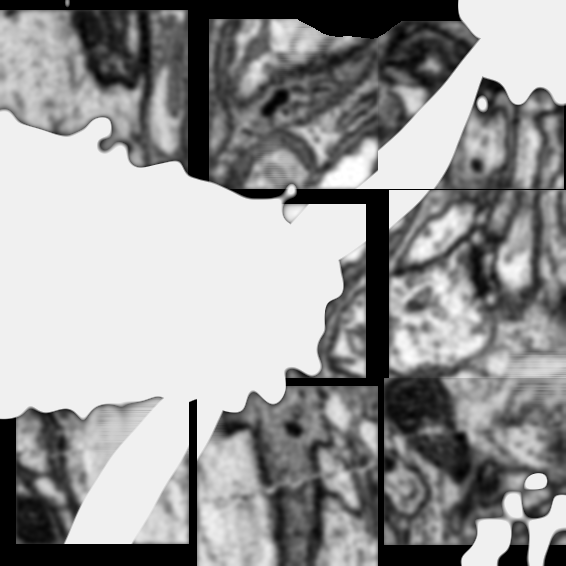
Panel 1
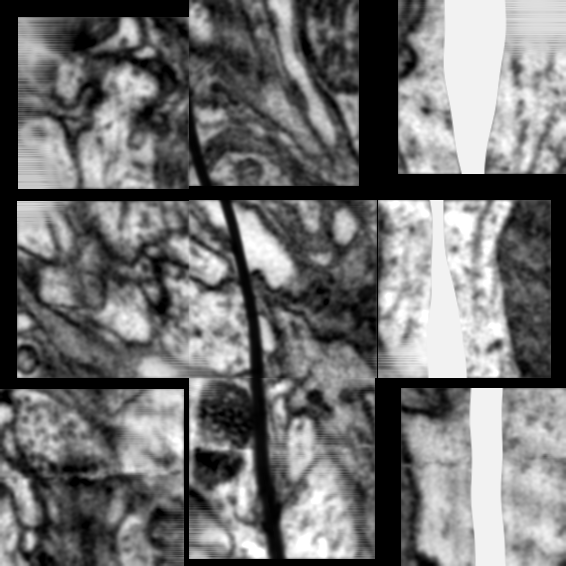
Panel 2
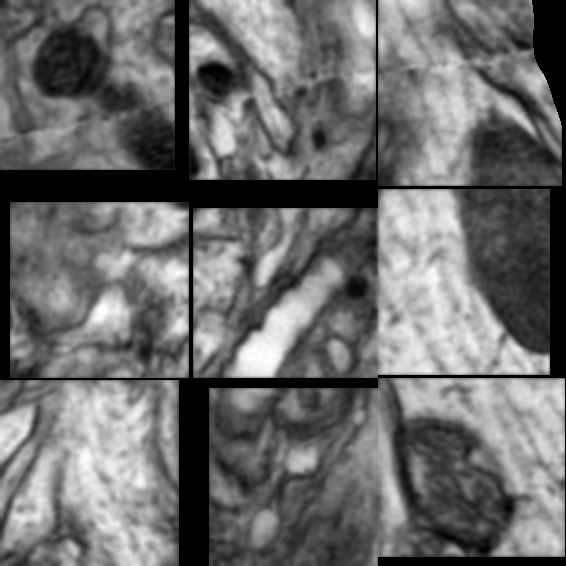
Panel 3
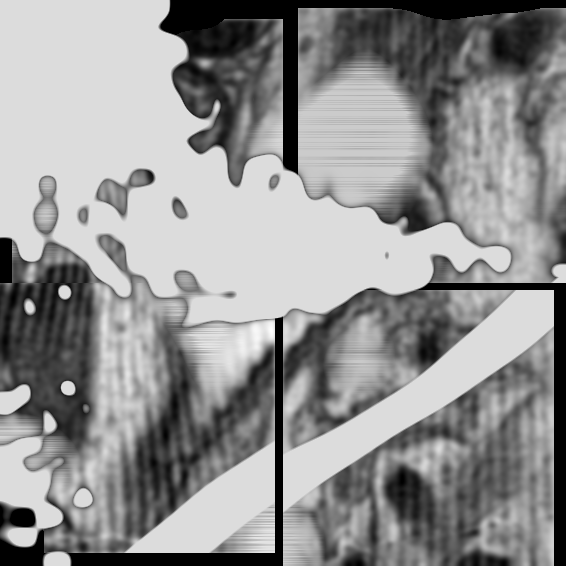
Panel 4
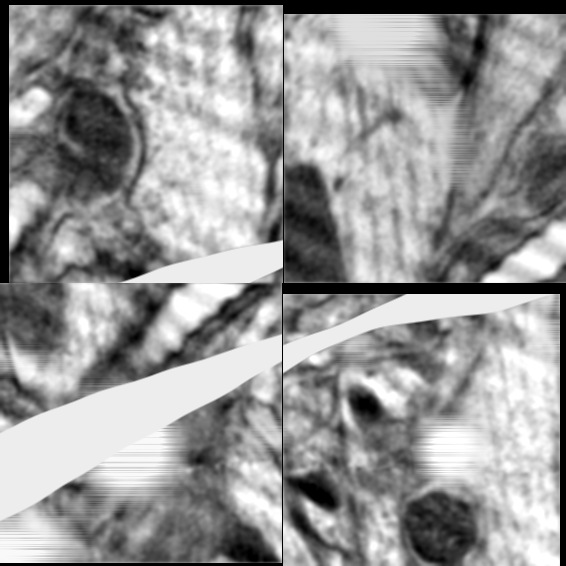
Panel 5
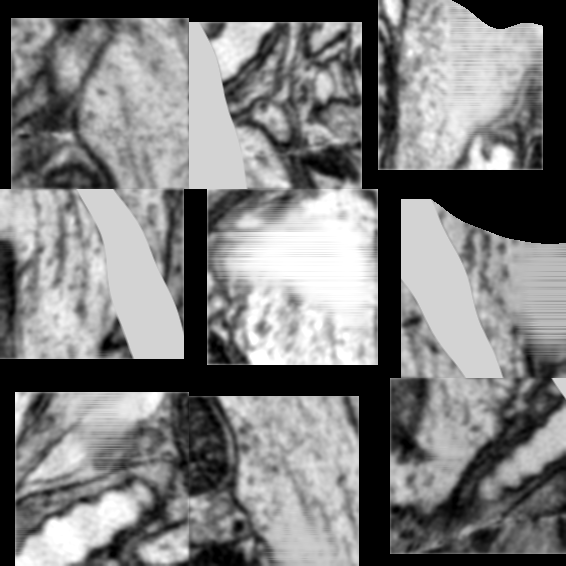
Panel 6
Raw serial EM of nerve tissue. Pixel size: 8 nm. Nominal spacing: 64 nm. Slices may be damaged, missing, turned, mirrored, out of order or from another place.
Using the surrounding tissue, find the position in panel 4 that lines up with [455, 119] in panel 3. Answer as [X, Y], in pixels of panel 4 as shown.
[103, 477]

